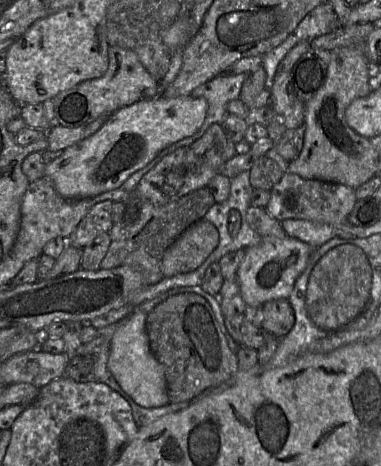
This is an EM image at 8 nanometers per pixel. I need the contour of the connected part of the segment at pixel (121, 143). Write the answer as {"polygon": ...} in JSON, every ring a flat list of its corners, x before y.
{"polygon":[[190,95,175,98,156,96,123,107,112,114,93,135,67,147,58,158,46,164,45,176,53,181,58,194,66,199,94,197,118,189,132,174,144,168,163,149,194,135,202,126,206,112,206,100,193,98]]}

